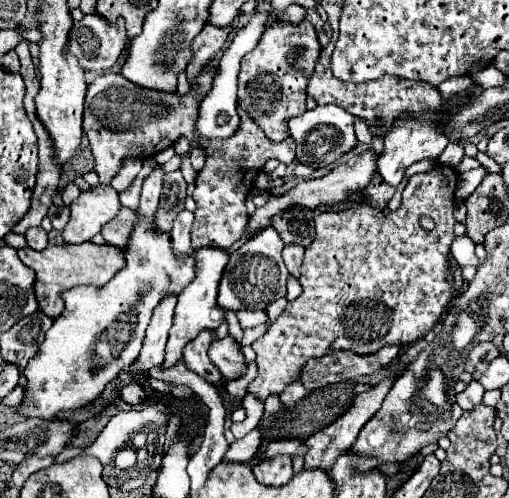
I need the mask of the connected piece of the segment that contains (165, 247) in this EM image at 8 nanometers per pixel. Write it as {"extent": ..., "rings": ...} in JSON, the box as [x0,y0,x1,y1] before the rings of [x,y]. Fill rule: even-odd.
{"extent":[20,170,196,420],"rings":[[[154,170],[142,184],[140,204],[136,208],[138,220],[134,222],[134,230],[130,234],[128,244],[122,248],[124,258],[126,258],[124,268],[108,284],[100,288],[70,288],[62,292],[64,312],[60,318],[54,320],[38,352],[28,360],[28,366],[24,368],[28,390],[24,394],[24,402],[20,410],[22,418],[54,420],[60,410],[78,410],[86,406],[88,402],[96,400],[104,392],[106,384],[118,376],[120,368],[126,368],[128,362],[136,358],[136,352],[140,352],[144,332],[160,300],[166,298],[168,294],[178,296],[194,280],[194,268],[196,268],[194,254],[176,256],[176,252],[172,250],[170,234],[161,230],[154,222],[154,216],[158,210],[158,198],[162,190],[162,178],[164,178],[164,172]]]}

